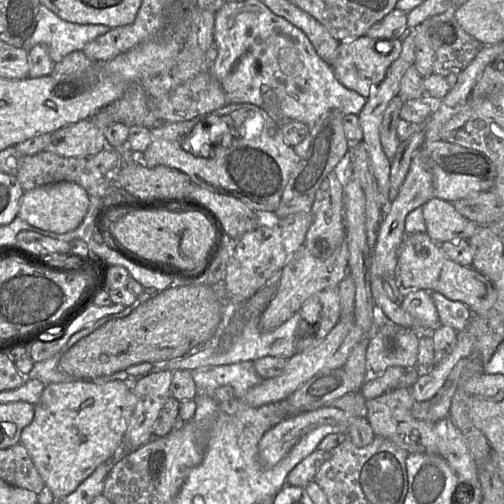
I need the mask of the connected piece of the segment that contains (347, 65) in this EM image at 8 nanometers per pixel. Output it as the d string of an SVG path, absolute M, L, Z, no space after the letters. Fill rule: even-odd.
M364 35L354 40L341 42L338 55L331 67L335 77L344 87L367 99L384 80L389 68L400 57L401 51L402 41L400 39L377 41ZM377 42L382 42L378 46L378 52L375 49Z

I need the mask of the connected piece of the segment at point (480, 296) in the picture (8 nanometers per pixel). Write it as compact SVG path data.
M426 232L405 235L398 249L398 280L404 290L423 289L439 292L453 301L460 301L472 314L490 310L496 302L497 292L491 281L473 267L464 267L453 260Z

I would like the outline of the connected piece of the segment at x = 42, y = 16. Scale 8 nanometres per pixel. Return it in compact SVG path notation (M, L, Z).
M39 4L35 30L24 40L22 48L28 52L35 45L43 45L52 61L57 63L69 53L81 51L89 41L109 30L110 27L104 25L67 22Z

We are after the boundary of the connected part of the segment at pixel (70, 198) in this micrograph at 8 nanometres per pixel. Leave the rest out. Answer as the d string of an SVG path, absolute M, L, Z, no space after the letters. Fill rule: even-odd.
M59 181L25 191L20 198L18 216L43 230L66 233L81 224L89 203L89 194L82 186L72 181Z

